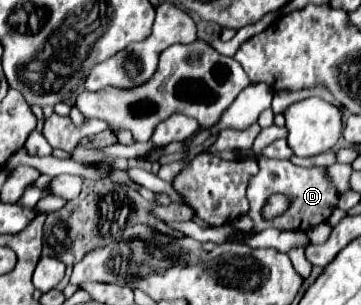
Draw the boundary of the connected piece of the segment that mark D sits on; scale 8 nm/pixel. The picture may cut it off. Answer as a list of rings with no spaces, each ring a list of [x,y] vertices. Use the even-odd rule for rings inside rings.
[[[259,159],[259,173],[253,177],[253,183],[249,183],[247,187],[247,199],[249,199],[249,217],[255,223],[257,231],[263,231],[267,227],[275,227],[279,231],[307,231],[315,225],[321,225],[323,221],[329,219],[331,211],[337,207],[337,191],[333,189],[333,185],[329,183],[325,169],[319,167],[311,167],[311,169],[303,169],[293,165],[291,161],[281,161],[281,159]],[[273,193],[281,193],[291,197],[291,209],[287,213],[279,215],[279,221],[269,221],[261,215],[263,205],[267,203],[267,199]]]

